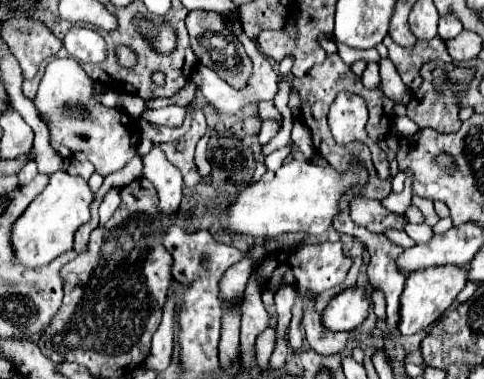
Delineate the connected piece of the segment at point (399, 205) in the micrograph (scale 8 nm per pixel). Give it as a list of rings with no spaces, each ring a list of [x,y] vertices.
[[[407,170],[405,187],[403,191],[398,194],[391,193],[381,201],[382,205],[390,212],[404,214],[407,208],[411,205],[413,181],[414,176],[412,172],[410,172],[410,170]]]

